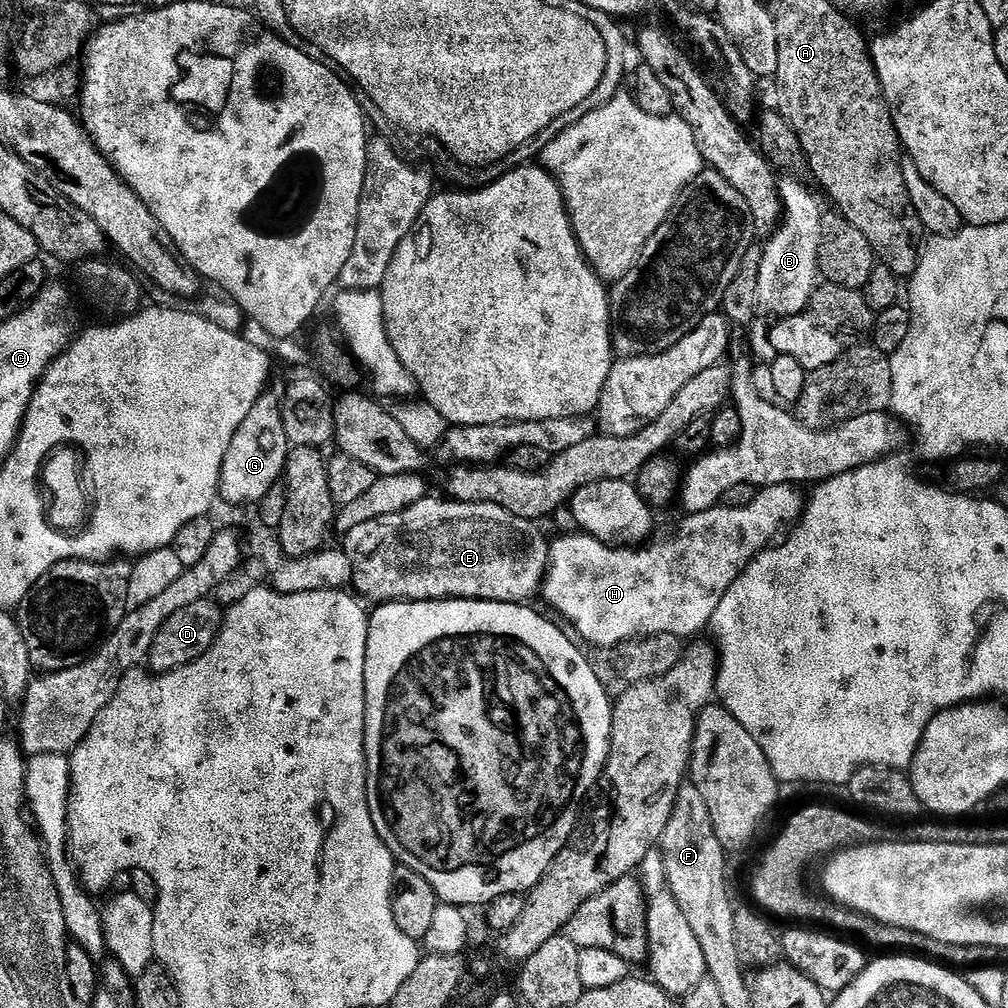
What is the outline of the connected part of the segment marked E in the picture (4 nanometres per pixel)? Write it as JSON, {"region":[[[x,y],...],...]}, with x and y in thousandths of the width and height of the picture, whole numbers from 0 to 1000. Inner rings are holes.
{"region":[[[422,494],[411,498],[403,506],[395,510],[383,510],[383,514],[371,514],[367,518],[359,518],[359,522],[351,522],[340,533],[341,542],[339,549],[345,558],[347,579],[354,592],[362,596],[370,595],[370,600],[391,599],[394,595],[489,595],[490,597],[502,597],[503,599],[519,599],[527,596],[527,591],[537,586],[540,582],[540,570],[544,568],[544,545],[545,537],[540,537],[540,532],[535,528],[533,521],[522,514],[514,514],[506,510],[506,506],[498,506],[498,502],[474,502],[470,498],[458,498],[451,494],[439,494],[440,496],[429,496]]]}

